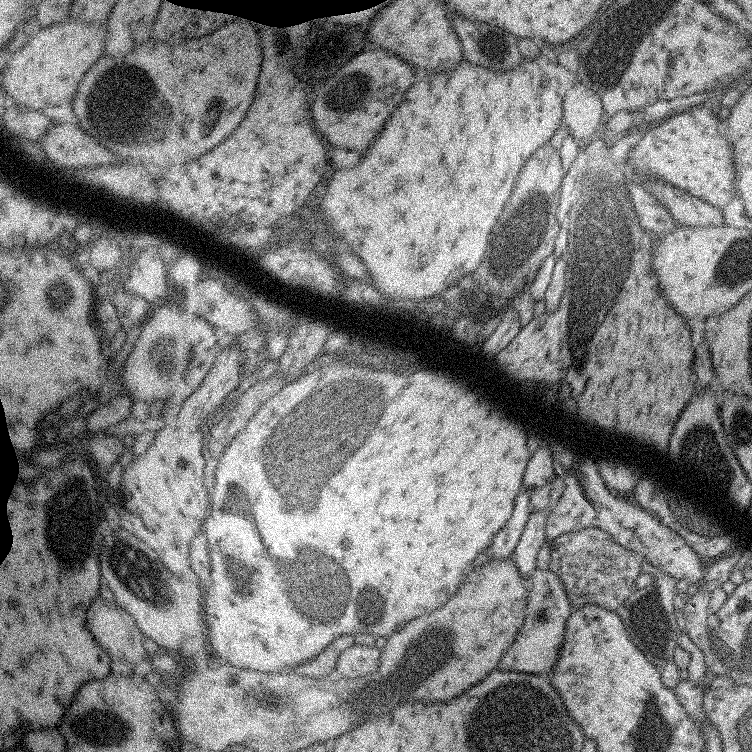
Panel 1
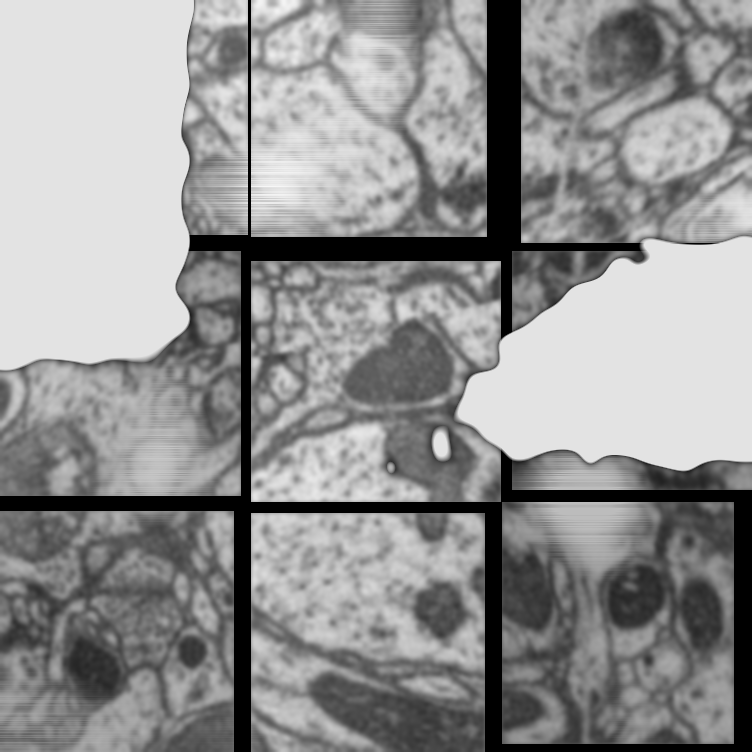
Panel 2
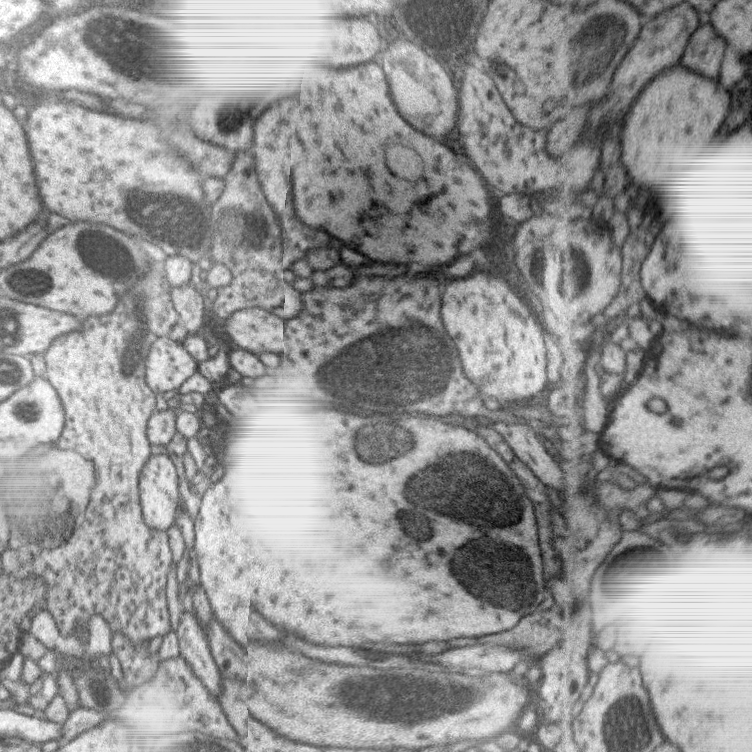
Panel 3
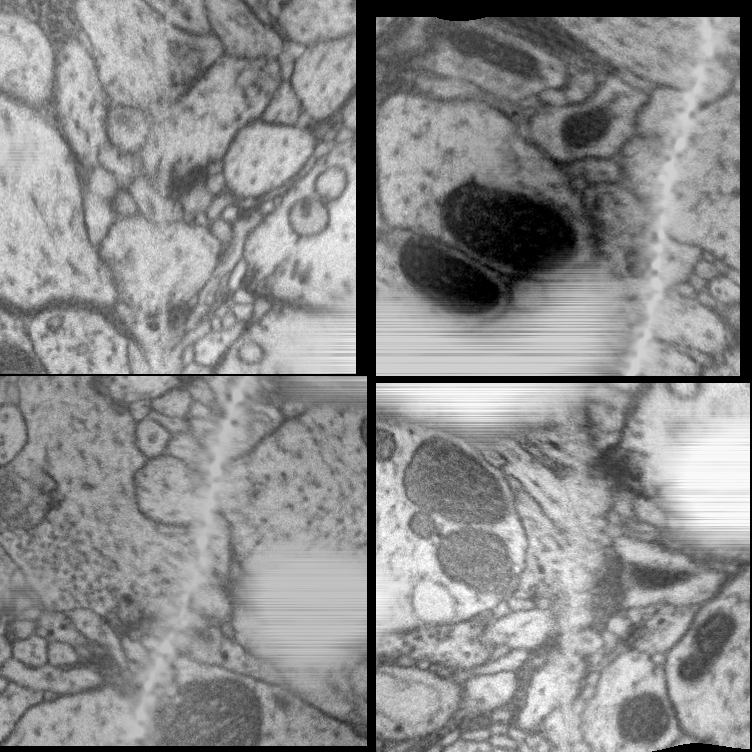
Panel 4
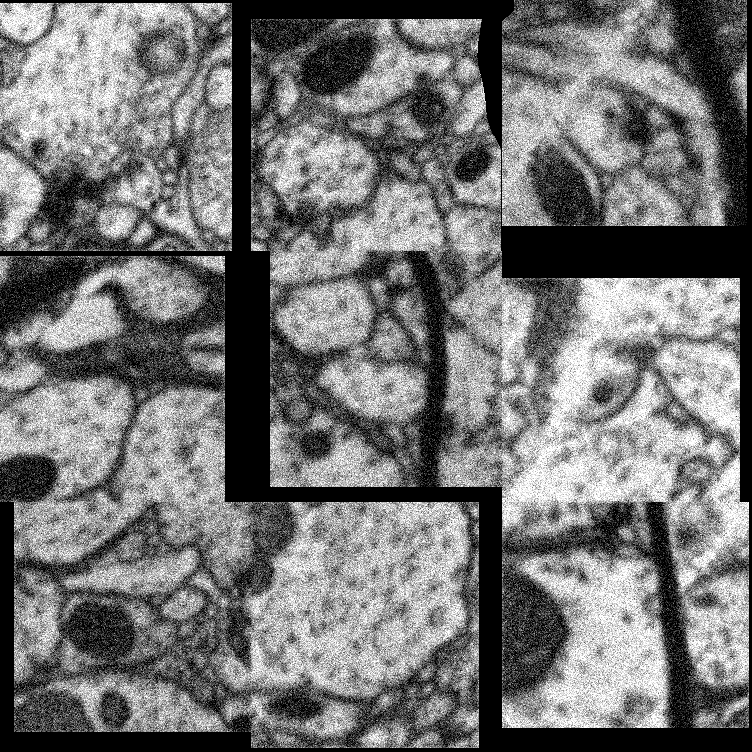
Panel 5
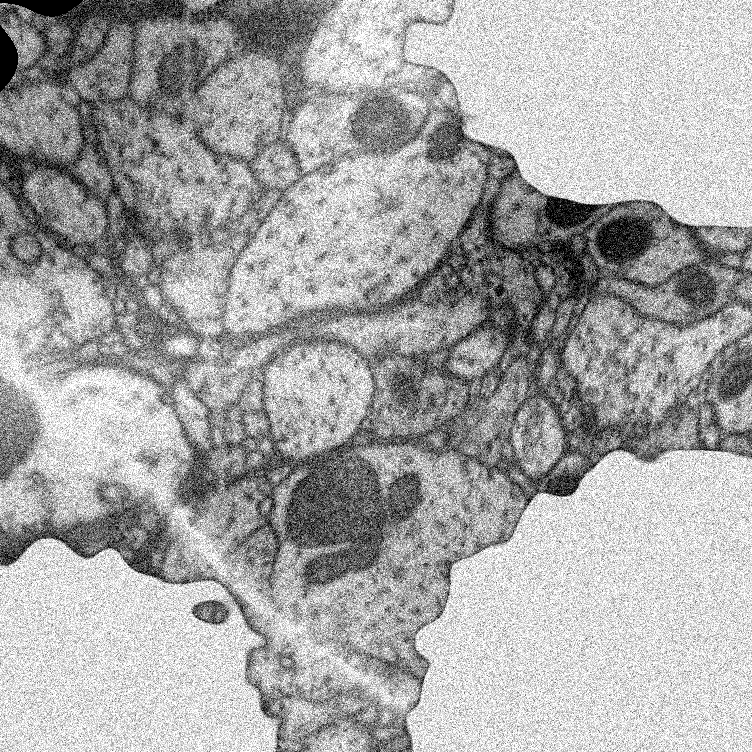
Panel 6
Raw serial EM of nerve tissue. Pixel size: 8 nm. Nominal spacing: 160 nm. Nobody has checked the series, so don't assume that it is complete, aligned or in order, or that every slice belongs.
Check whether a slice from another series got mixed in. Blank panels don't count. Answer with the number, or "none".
none

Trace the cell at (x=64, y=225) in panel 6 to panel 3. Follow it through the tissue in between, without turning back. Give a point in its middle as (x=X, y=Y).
(x=667, y=123)

